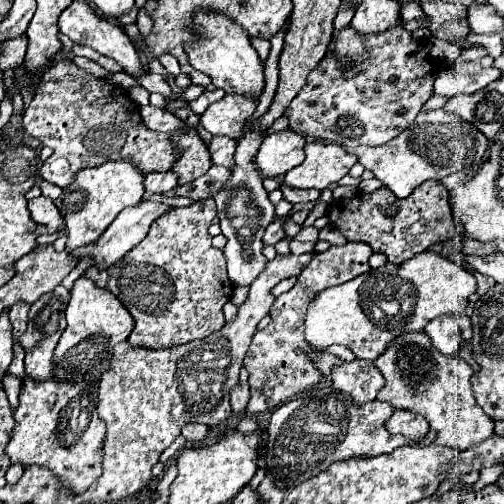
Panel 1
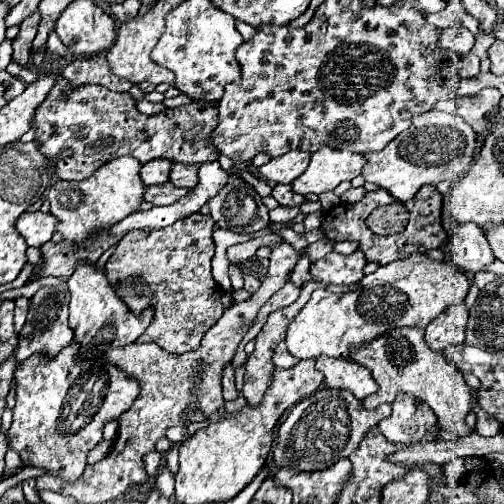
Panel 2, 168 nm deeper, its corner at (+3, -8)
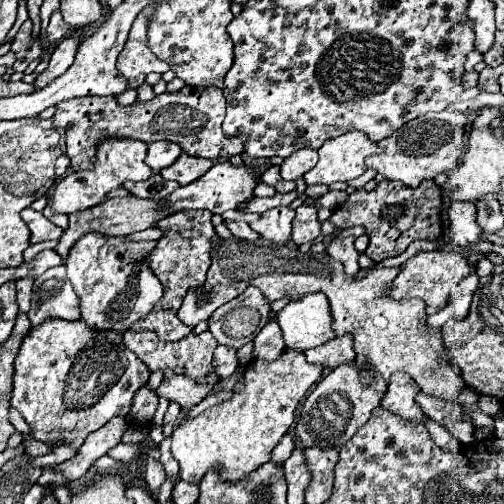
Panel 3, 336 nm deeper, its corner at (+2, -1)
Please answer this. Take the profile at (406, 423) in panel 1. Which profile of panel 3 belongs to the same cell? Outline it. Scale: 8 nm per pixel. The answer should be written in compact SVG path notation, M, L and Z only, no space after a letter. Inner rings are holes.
M392 373L390 381L388 381L388 389L386 389L386 397L382 397L382 407L388 409L394 415L400 415L408 421L416 421L422 423L426 417L422 413L422 409L418 407L418 403L414 401L414 397L418 395L418 385L416 381L408 375L408 373Z

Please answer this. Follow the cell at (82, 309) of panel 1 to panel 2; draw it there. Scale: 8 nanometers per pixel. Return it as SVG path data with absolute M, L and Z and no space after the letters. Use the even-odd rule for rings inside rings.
M81 262L77 264L75 272L67 280L71 302L69 302L69 328L75 332L75 340L79 344L77 352L77 364L83 364L85 360L93 358L95 350L109 348L121 348L137 340L145 332L145 328L151 322L151 308L145 310L143 316L135 316L129 312L129 308L117 298L115 290L107 282L103 270L97 270L93 264Z

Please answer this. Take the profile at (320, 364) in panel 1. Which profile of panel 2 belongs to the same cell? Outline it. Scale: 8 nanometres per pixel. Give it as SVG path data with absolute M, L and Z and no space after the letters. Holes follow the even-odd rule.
M279 342L277 348L275 348L275 354L273 354L273 362L275 362L277 368L291 368L299 360L295 356L291 356L291 352L285 348L285 342Z

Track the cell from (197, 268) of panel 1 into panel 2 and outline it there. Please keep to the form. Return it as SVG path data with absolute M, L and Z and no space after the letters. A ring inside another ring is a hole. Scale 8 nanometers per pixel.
M197 212L167 228L129 232L119 240L113 256L105 264L107 280L133 314L141 314L147 308L155 310L149 328L137 342L155 342L167 352L185 354L195 350L205 330L221 318L223 290L211 274L211 258L215 252L211 234L213 218Z

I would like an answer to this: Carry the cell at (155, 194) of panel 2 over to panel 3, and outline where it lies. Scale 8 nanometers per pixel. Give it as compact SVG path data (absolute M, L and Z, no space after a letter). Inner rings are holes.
M152 173L150 179L146 181L140 181L140 183L134 183L134 181L124 181L122 187L126 191L130 191L132 195L136 197L142 197L142 199L164 199L166 195L170 195L174 189L178 189L180 185L176 181L166 181L162 179L158 173Z

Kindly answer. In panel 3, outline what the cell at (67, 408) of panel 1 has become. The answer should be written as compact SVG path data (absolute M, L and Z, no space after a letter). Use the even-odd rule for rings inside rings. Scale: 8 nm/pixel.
M46 319L46 323L30 329L28 335L22 339L22 347L16 355L12 407L16 407L26 423L32 427L34 439L48 445L64 441L64 445L78 449L90 433L98 431L112 417L126 415L130 411L134 393L148 383L148 377L148 367L130 349L126 349L122 333L112 333L112 329L90 329L80 319Z

